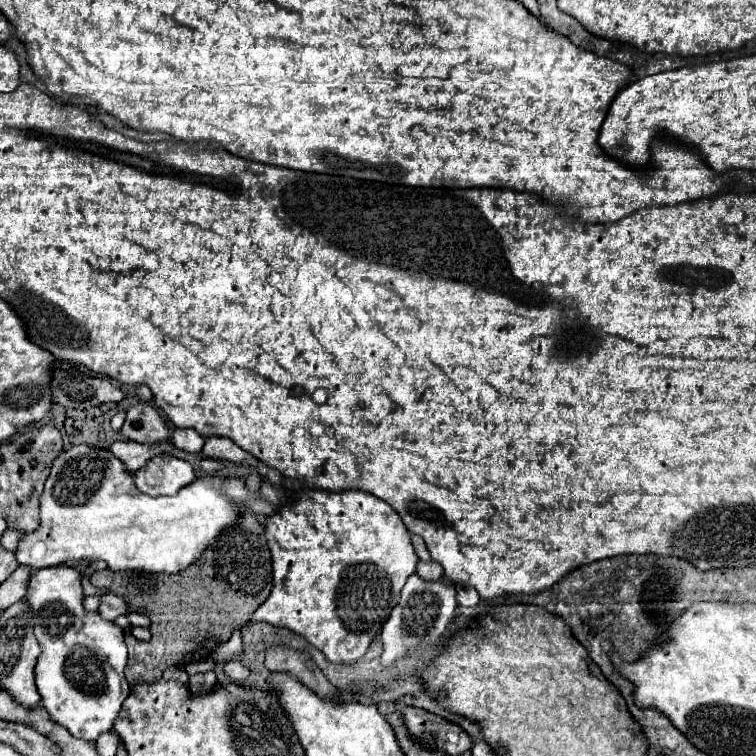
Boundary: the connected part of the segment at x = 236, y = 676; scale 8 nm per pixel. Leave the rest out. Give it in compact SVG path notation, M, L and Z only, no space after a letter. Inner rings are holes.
M228 661L228 663L224 665L224 673L226 673L226 677L228 677L230 681L234 681L234 683L244 683L244 681L248 679L248 675L250 675L248 667L244 667L240 661Z

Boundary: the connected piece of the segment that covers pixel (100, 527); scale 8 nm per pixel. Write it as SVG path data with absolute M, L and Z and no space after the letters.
M74 445L62 451L46 479L44 493L40 497L40 527L32 535L22 535L16 559L20 565L32 569L54 567L66 561L106 561L112 571L142 571L142 573L180 573L194 565L204 551L232 525L236 525L246 507L254 501L266 501L276 507L294 503L294 497L284 489L276 487L268 479L262 479L258 495L252 493L242 477L198 477L190 485L182 487L174 497L148 497L134 485L132 473L126 471L124 463L108 449L90 445Z

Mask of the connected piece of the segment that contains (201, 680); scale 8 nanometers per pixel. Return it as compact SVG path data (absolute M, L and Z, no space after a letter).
M206 671L206 673L198 673L190 677L190 691L194 695L204 695L206 691L210 691L216 685L216 675L214 671Z

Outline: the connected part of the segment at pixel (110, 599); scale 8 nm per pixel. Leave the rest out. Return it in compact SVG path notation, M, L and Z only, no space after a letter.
M106 591L104 595L100 595L100 607L98 607L98 613L100 613L104 619L112 621L112 619L116 619L118 615L126 615L128 609L126 609L124 601L122 601L118 595Z

